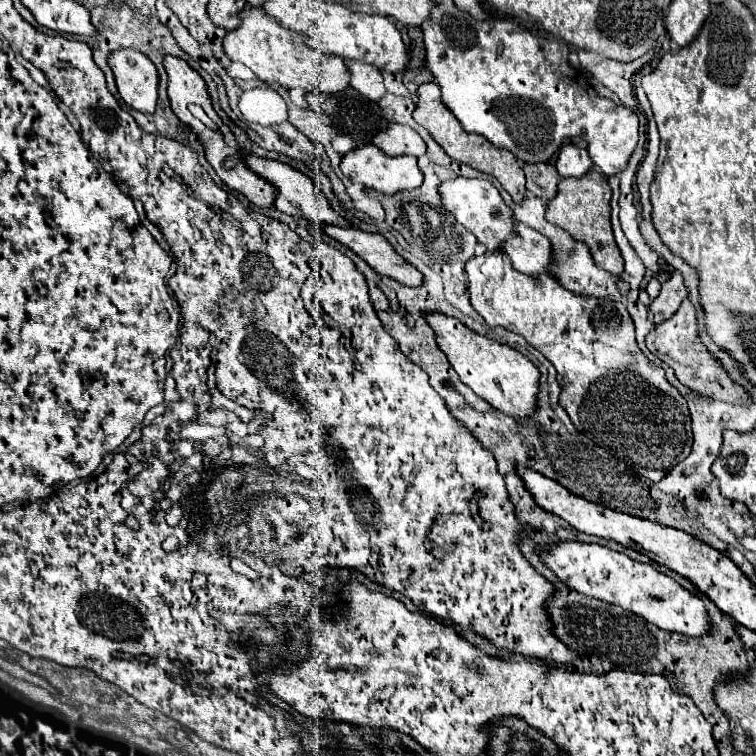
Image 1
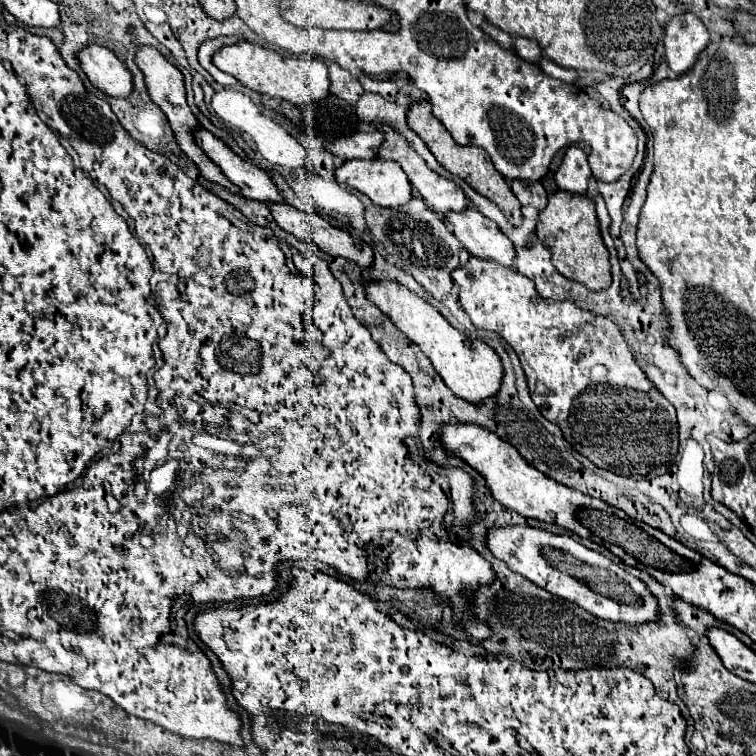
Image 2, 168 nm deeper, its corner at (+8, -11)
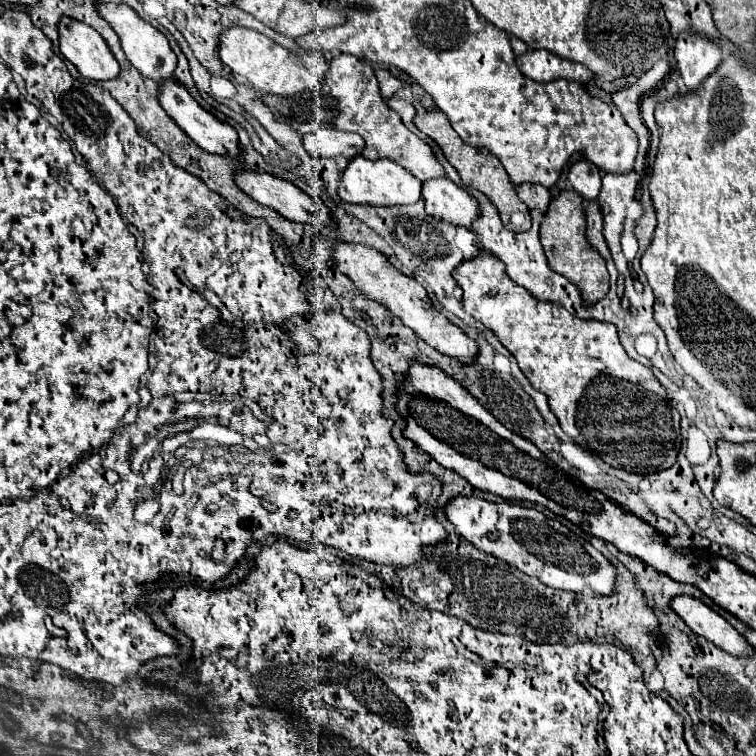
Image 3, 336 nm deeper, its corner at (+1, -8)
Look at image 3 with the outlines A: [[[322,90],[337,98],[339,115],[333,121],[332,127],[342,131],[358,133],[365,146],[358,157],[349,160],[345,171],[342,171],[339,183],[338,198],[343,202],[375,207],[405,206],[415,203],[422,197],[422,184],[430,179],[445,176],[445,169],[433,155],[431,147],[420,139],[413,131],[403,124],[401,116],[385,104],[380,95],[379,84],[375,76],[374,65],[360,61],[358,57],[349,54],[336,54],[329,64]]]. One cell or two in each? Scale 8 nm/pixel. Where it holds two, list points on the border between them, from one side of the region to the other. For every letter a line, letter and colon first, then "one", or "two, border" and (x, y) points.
A: two, border (360, 155), (372, 160), (385, 157), (391, 158), (406, 168), (421, 184)

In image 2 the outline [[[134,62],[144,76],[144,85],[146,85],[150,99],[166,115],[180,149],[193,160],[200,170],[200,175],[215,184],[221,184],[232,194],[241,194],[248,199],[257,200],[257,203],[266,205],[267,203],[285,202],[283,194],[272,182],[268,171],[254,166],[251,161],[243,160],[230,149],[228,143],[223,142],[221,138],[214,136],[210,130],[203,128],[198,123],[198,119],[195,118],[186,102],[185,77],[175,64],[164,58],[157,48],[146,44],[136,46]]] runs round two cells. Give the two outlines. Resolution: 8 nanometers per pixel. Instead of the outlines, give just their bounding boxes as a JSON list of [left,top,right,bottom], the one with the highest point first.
[[134,44,241,194],[193,127,285,203]]

